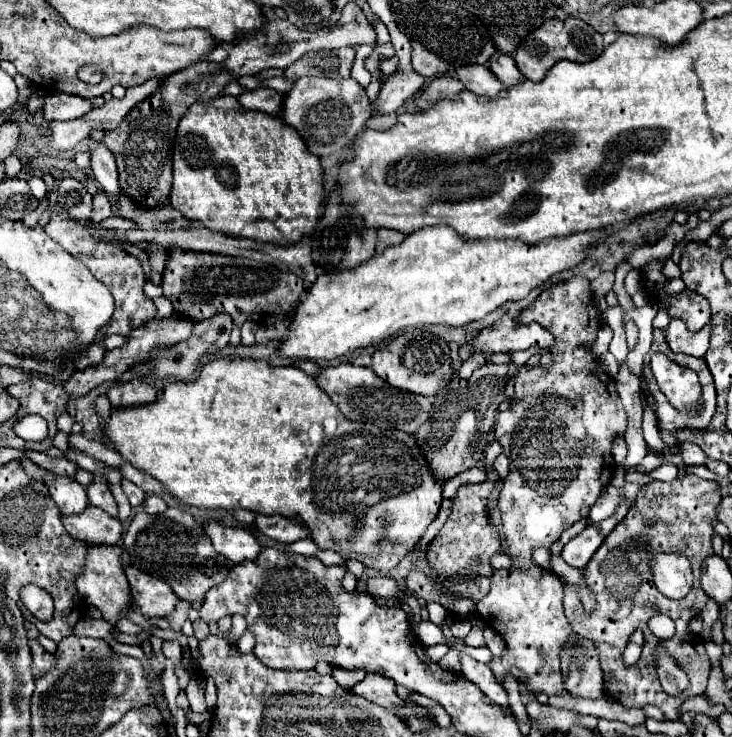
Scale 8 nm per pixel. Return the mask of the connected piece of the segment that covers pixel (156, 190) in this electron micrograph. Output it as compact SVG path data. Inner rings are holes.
M196 63L172 77L166 77L154 95L140 101L120 123L120 129L104 131L104 145L114 153L120 173L122 193L144 207L164 205L172 189L172 141L178 121L196 101L208 101L224 91L236 77L220 63Z

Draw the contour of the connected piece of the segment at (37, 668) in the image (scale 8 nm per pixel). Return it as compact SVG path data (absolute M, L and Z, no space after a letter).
M30 641L30 649L34 653L34 677L40 677L40 673L46 673L50 665L54 665L54 655L44 651L44 647L38 641Z

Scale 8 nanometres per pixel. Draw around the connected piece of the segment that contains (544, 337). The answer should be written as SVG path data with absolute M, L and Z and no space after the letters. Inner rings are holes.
M504 317L496 323L496 327L482 329L474 341L460 347L460 357L452 361L452 371L458 375L460 361L470 357L472 351L484 351L484 353L500 353L500 351L520 351L528 349L532 345L538 345L542 349L548 349L554 345L554 335L540 327L538 323L516 323L512 317Z

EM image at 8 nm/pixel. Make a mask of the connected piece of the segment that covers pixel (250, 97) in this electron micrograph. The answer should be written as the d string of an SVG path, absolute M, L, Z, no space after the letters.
M254 89L246 91L240 95L240 103L248 109L264 111L268 115L280 115L282 113L282 103L284 95L278 93L276 89Z

